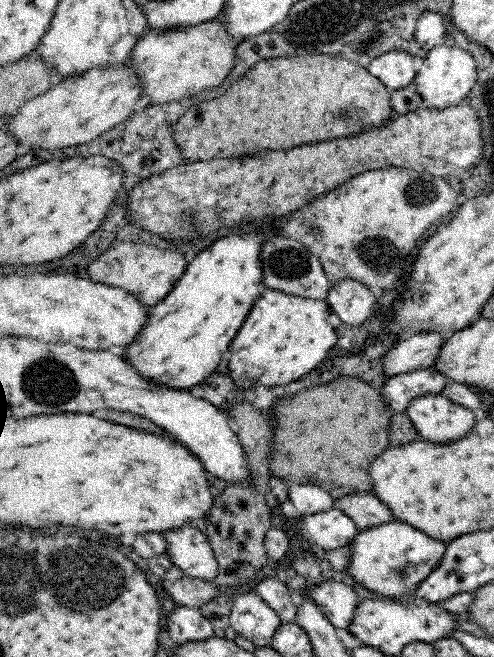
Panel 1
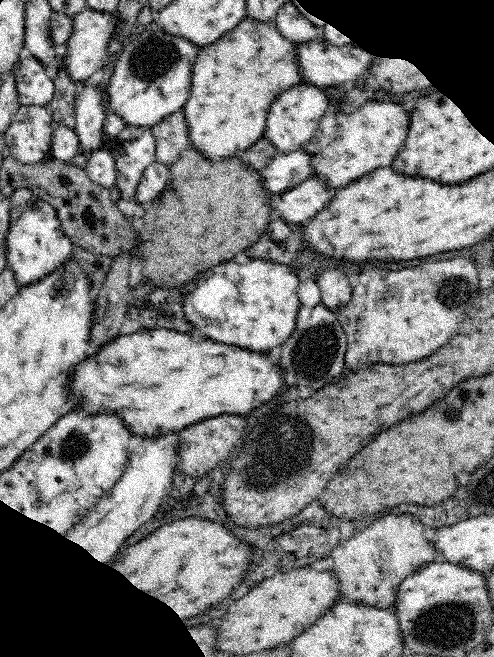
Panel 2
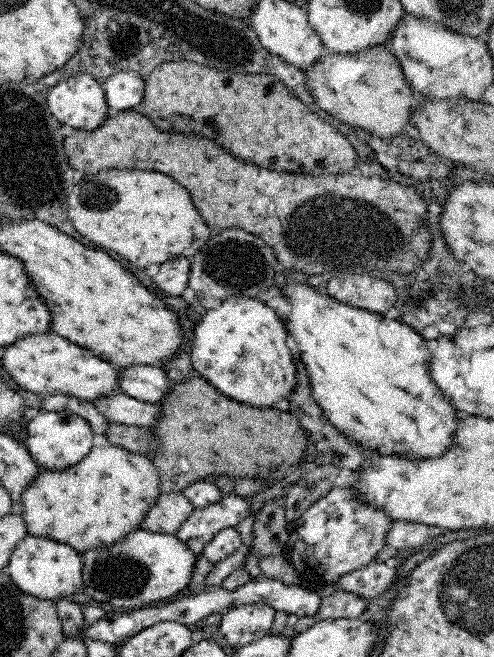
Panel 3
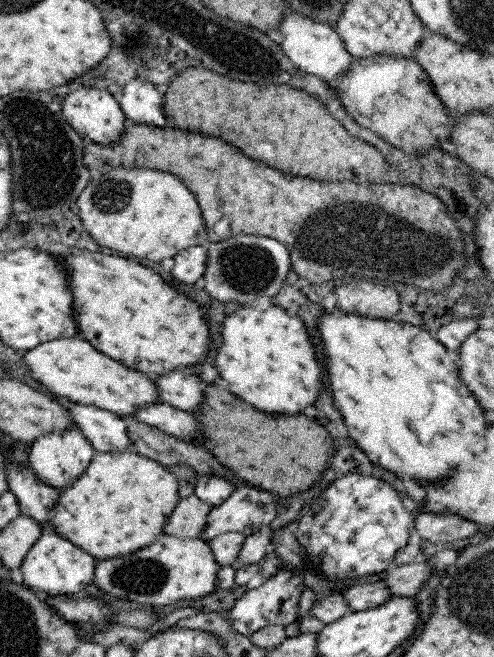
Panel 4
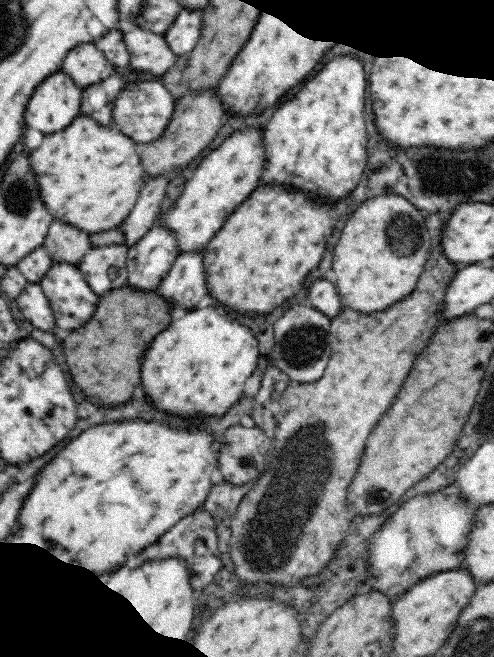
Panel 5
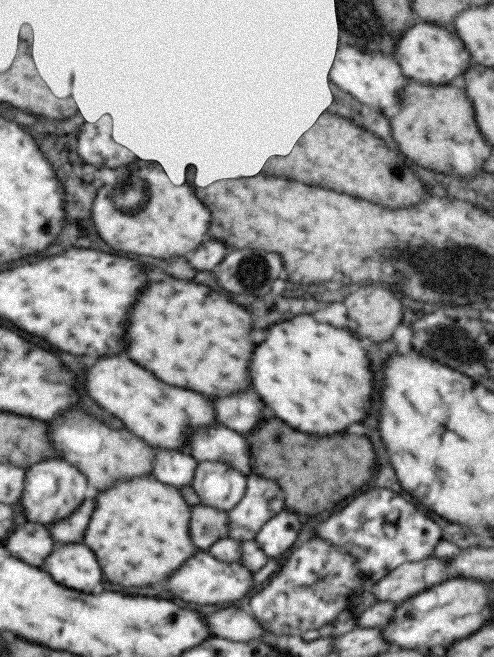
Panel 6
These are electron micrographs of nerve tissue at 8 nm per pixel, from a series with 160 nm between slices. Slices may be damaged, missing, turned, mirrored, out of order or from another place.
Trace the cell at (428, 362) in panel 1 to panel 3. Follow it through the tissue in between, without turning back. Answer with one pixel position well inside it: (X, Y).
(149, 384)

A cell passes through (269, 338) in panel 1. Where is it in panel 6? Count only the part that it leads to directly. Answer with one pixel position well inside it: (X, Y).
(316, 378)

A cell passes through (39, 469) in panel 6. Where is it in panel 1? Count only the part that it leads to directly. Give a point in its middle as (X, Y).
(437, 420)

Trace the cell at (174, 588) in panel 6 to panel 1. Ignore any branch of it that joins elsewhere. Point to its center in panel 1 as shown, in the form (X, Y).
(392, 559)

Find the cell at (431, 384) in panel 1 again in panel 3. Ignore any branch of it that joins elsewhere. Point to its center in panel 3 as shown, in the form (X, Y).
(119, 409)

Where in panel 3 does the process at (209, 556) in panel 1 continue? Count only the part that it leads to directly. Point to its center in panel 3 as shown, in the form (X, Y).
(339, 534)

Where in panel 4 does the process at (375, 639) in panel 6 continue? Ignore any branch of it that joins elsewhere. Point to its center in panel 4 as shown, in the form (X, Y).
(298, 651)

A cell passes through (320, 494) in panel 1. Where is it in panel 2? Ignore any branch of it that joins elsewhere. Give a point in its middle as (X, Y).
(155, 177)

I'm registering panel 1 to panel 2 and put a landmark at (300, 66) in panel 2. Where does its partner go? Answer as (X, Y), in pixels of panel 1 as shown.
(480, 459)

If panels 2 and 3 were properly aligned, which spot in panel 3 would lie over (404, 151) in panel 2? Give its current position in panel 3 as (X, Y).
(10, 324)

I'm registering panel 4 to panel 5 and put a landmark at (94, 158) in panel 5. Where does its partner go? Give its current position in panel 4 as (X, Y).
(112, 514)

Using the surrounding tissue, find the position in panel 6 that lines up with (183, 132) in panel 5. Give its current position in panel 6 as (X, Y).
(68, 432)

